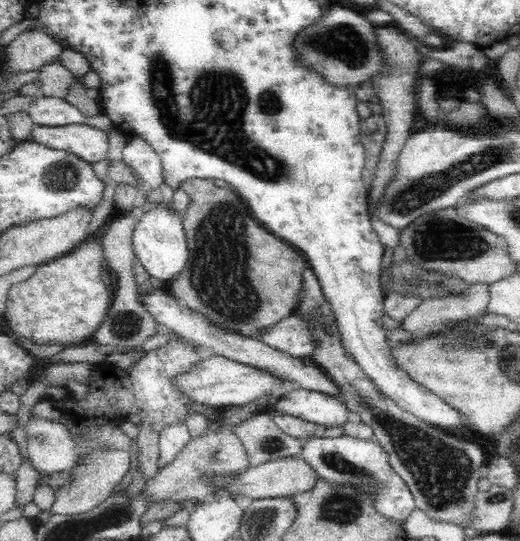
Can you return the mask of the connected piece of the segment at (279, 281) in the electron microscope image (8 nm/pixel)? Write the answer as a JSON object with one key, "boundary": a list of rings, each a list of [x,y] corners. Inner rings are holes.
{"boundary":[[[195,177],[182,180],[178,186],[191,195],[191,202],[189,202],[190,206],[182,214],[189,253],[188,260],[185,263],[183,270],[171,280],[166,291],[187,306],[187,308],[202,314],[208,319],[208,323],[211,326],[215,326],[216,328],[225,330],[231,334],[240,334],[241,336],[259,339],[259,336],[261,336],[265,330],[270,329],[284,318],[287,318],[295,311],[295,308],[297,308],[299,294],[303,292],[303,272],[307,265],[305,254],[302,254],[295,246],[292,246],[283,238],[272,234],[269,229],[263,227],[262,224],[254,218],[250,208],[247,207],[247,203],[243,201],[243,197],[241,197],[239,193],[235,193],[235,190],[231,189],[231,186],[219,188],[219,186],[215,186],[213,179]]]}

